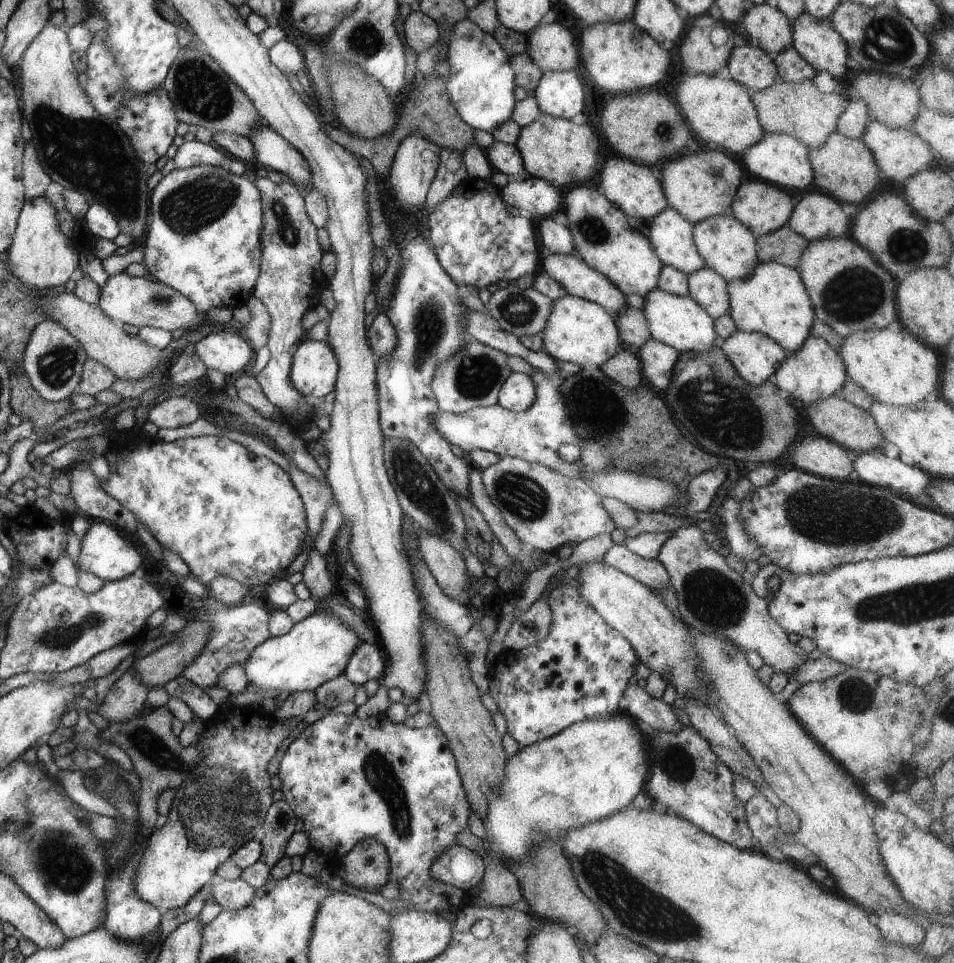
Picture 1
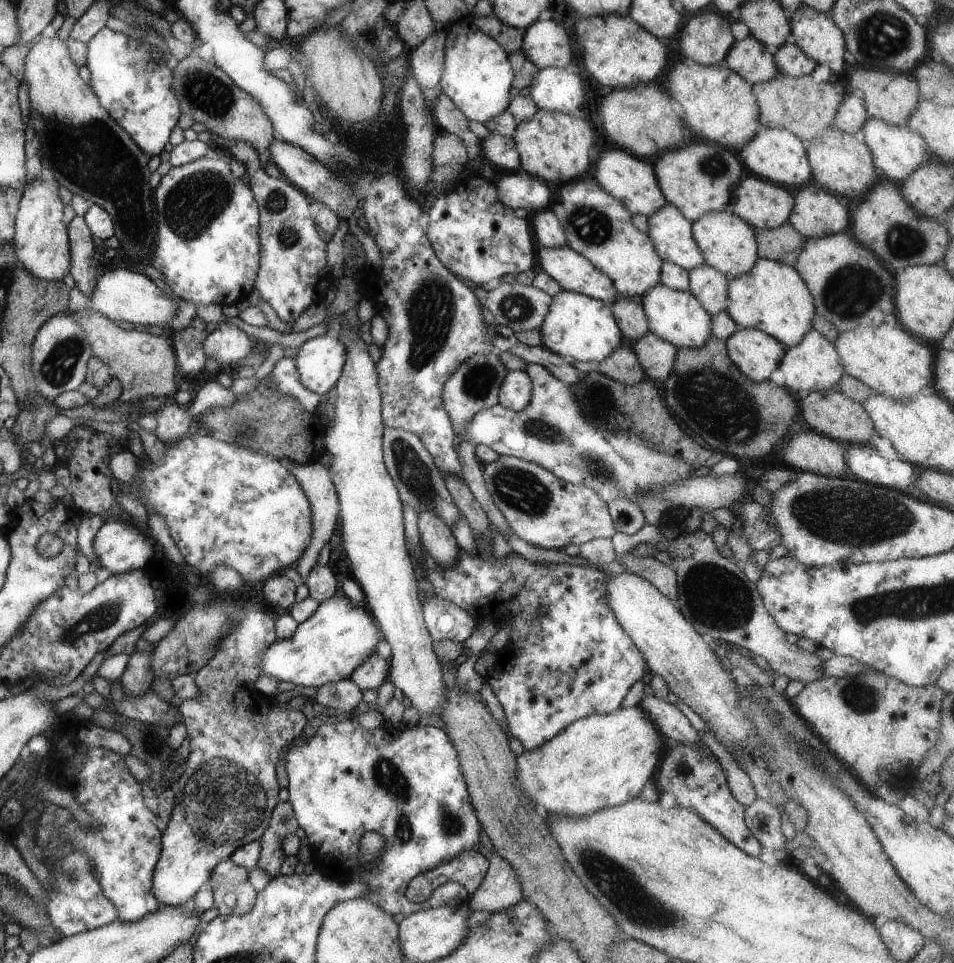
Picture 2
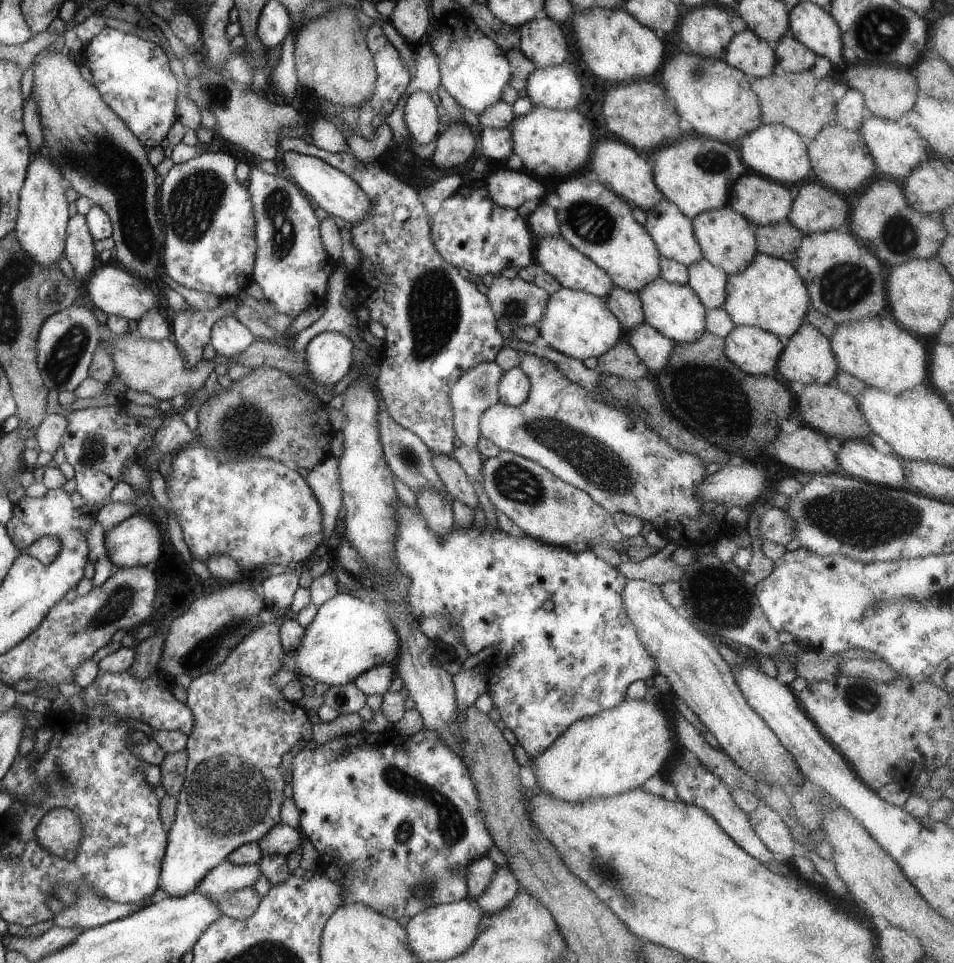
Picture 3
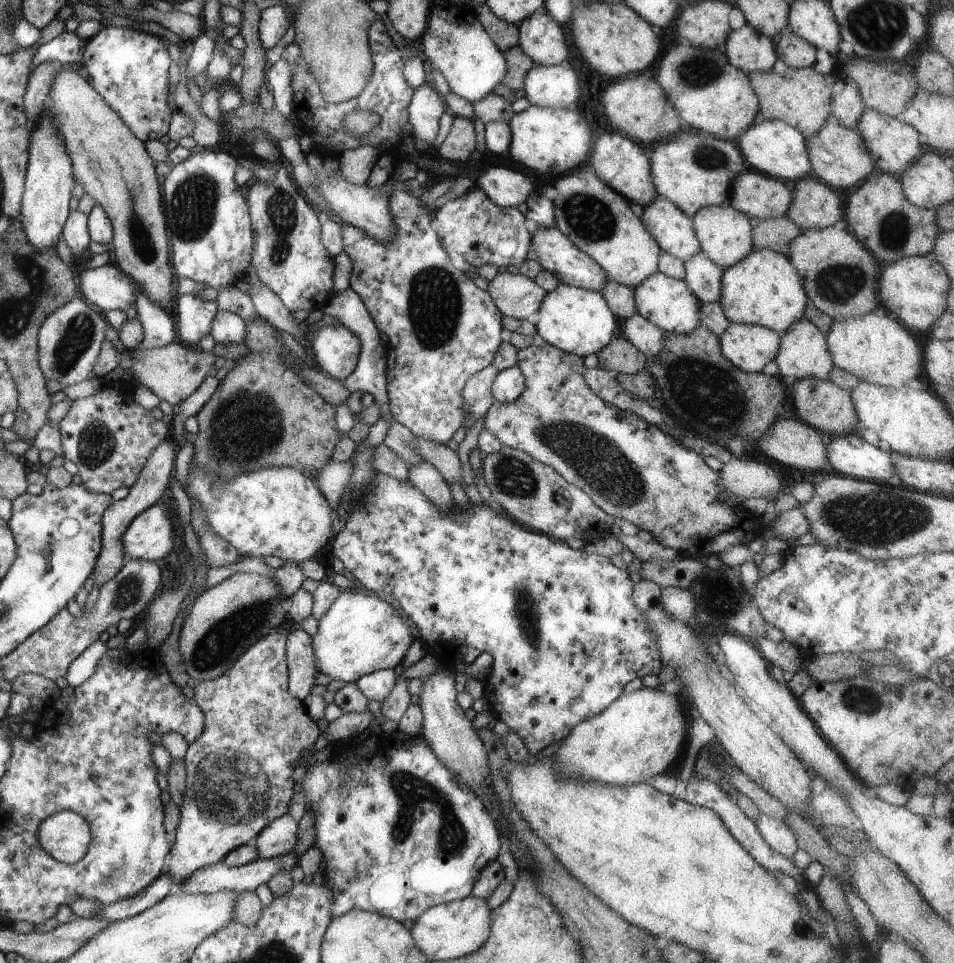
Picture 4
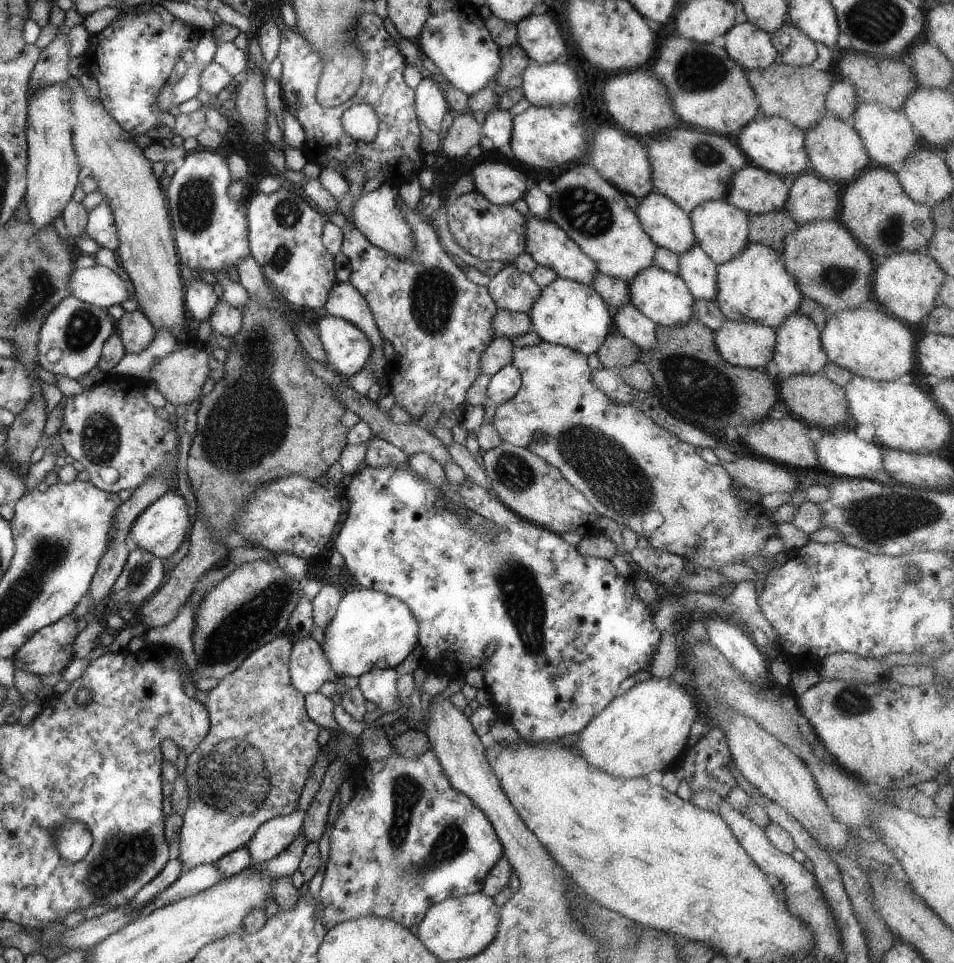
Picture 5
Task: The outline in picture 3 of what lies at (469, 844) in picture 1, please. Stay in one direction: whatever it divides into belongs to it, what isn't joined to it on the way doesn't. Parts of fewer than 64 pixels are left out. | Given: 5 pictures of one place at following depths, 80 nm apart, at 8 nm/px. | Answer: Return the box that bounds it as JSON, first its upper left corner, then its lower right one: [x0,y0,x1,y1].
[476,866,521,913]

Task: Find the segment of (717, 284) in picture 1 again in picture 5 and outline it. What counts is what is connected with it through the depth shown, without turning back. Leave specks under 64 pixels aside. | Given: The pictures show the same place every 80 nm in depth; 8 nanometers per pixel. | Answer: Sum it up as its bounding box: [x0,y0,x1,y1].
[677,244,717,300]

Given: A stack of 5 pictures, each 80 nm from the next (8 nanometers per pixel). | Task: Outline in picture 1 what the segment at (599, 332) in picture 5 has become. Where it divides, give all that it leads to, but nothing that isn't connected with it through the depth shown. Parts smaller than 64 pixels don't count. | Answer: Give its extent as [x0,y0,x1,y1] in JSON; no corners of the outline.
[541,295,622,367]

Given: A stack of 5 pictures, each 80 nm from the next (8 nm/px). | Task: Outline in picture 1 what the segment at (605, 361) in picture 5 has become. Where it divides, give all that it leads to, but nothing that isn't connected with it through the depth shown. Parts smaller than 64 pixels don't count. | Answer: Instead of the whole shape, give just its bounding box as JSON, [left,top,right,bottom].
[599,350,645,390]

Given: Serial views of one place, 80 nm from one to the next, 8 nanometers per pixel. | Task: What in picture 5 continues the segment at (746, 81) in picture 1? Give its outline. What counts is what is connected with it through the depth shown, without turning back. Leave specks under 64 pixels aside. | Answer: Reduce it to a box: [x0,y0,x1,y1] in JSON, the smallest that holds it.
[724,21,779,72]

